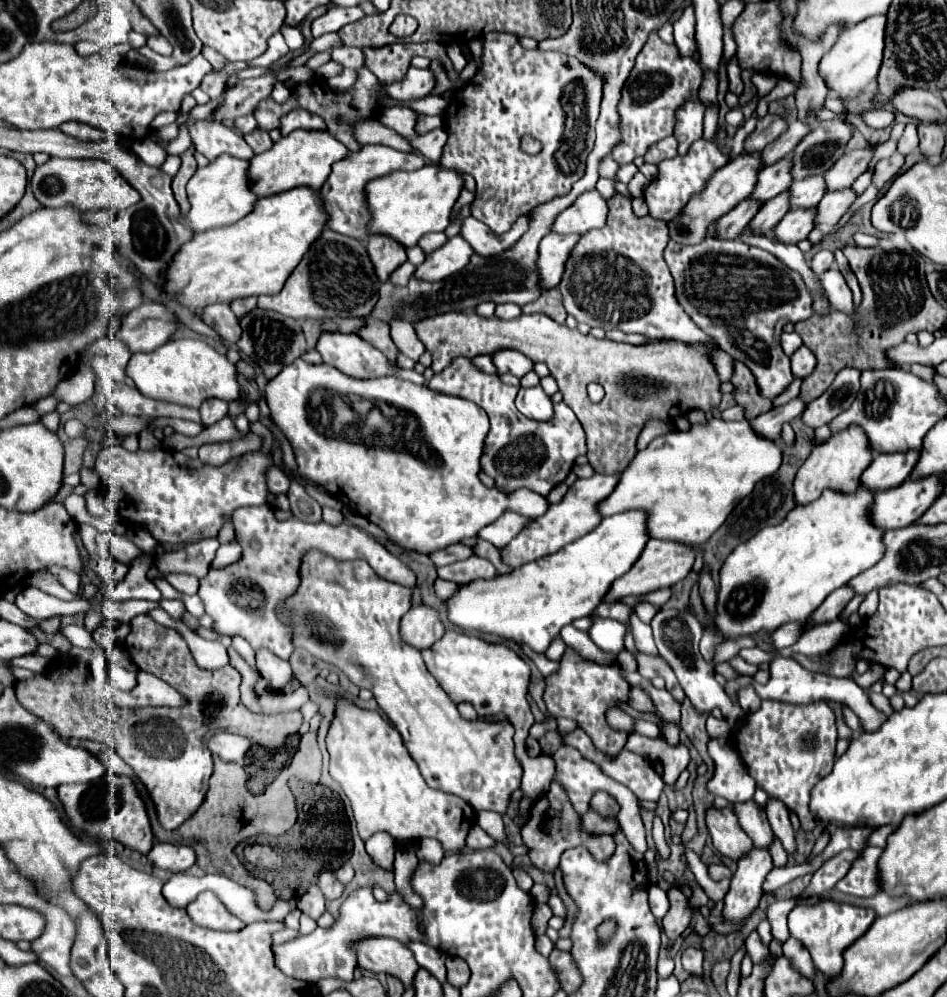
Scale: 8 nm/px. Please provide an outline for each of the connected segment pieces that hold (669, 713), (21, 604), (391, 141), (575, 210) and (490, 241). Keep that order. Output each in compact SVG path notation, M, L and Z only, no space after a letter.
M623 671L623 677L625 677L625 679L627 679L631 685L639 687L641 691L645 691L645 693L649 695L649 699L651 699L651 703L653 703L655 711L657 711L657 713L659 713L659 715L661 715L665 721L676 724L680 723L681 705L679 705L677 701L673 701L665 689L655 689L655 687L651 685L651 681L641 679L641 675L639 675L639 673L629 675L629 673L625 673L625 671Z
M25 587L17 599L15 605L27 613L33 619L51 619L55 615L73 615L81 613L81 611L92 611L93 605L85 599L77 599L77 601L61 601L57 597L51 597L47 593L43 593L41 589L35 587Z
M369 117L369 119L361 119L353 125L353 137L361 143L381 143L399 151L409 151L413 149L411 145L407 145L407 141L403 139L399 133L393 129L386 127L383 123L379 123L377 117Z
M597 189L585 191L577 197L577 201L561 211L553 223L553 231L557 233L585 233L605 225L609 207L607 201L599 195Z
M523 215L513 223L511 231L507 231L503 235L495 235L493 231L489 231L489 227L485 227L485 223L477 221L475 217L467 217L467 219L463 219L461 237L471 243L471 247L475 249L477 255L493 257L493 255L499 255L501 251L507 251L509 247L513 247L513 243L517 243L517 239L521 239L521 235L527 231L527 227L529 227L529 217Z

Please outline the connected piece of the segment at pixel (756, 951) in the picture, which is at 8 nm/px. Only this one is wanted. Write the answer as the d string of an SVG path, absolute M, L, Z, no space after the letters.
M753 931L753 933L745 939L745 943L747 943L747 953L749 953L749 957L751 957L753 965L761 963L761 961L769 955L767 945L763 945L763 941L761 941L761 937L759 937L759 933L757 933L757 931Z

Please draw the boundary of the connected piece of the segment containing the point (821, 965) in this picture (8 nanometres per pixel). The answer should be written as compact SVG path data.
M825 901L821 905L795 907L789 913L789 931L795 939L799 939L807 947L807 951L811 953L813 965L829 979L835 979L841 975L841 969L843 969L843 951L851 943L855 943L861 935L867 933L867 929L875 921L875 917L877 917L877 913L867 907Z

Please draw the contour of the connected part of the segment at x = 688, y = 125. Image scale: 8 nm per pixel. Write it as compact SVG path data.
M697 99L685 103L679 111L677 111L677 125L675 125L675 139L679 141L679 155L685 155L685 151L689 151L691 143L701 139L703 135L703 113L705 107L703 103Z

